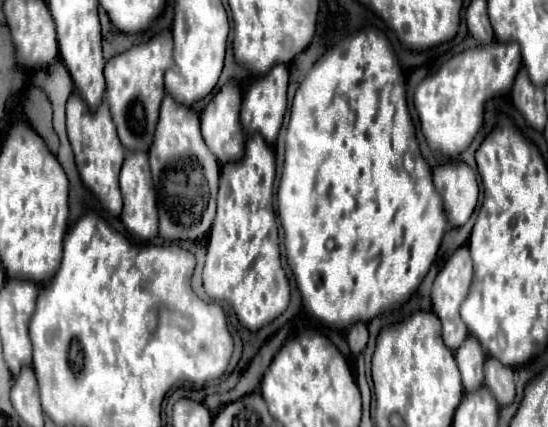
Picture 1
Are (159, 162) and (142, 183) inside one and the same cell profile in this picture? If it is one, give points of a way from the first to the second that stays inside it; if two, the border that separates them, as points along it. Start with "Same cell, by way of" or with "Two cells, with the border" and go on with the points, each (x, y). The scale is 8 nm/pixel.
Two cells, with the border (149, 151), (149, 165), (153, 185), (155, 188), (155, 195), (157, 196), (157, 211), (159, 218), (157, 236)

